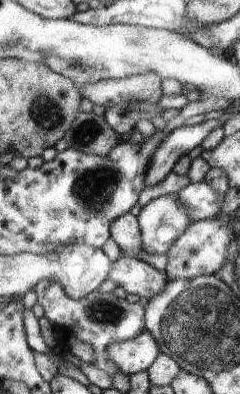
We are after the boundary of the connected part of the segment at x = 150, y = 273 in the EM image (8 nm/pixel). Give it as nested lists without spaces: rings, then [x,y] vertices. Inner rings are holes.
[[[122,254],[113,263],[108,280],[113,281],[115,287],[123,288],[127,294],[138,295],[144,303],[165,289],[168,277],[165,271],[158,271],[137,258]]]

